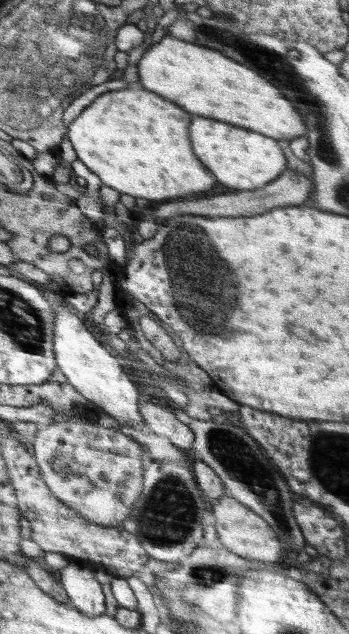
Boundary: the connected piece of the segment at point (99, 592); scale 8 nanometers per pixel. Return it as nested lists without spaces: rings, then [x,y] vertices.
[[[77,561],[77,565],[68,565],[61,570],[63,586],[71,597],[72,604],[87,613],[89,617],[99,617],[107,611],[107,597],[103,593],[101,581],[95,577],[95,568]]]

